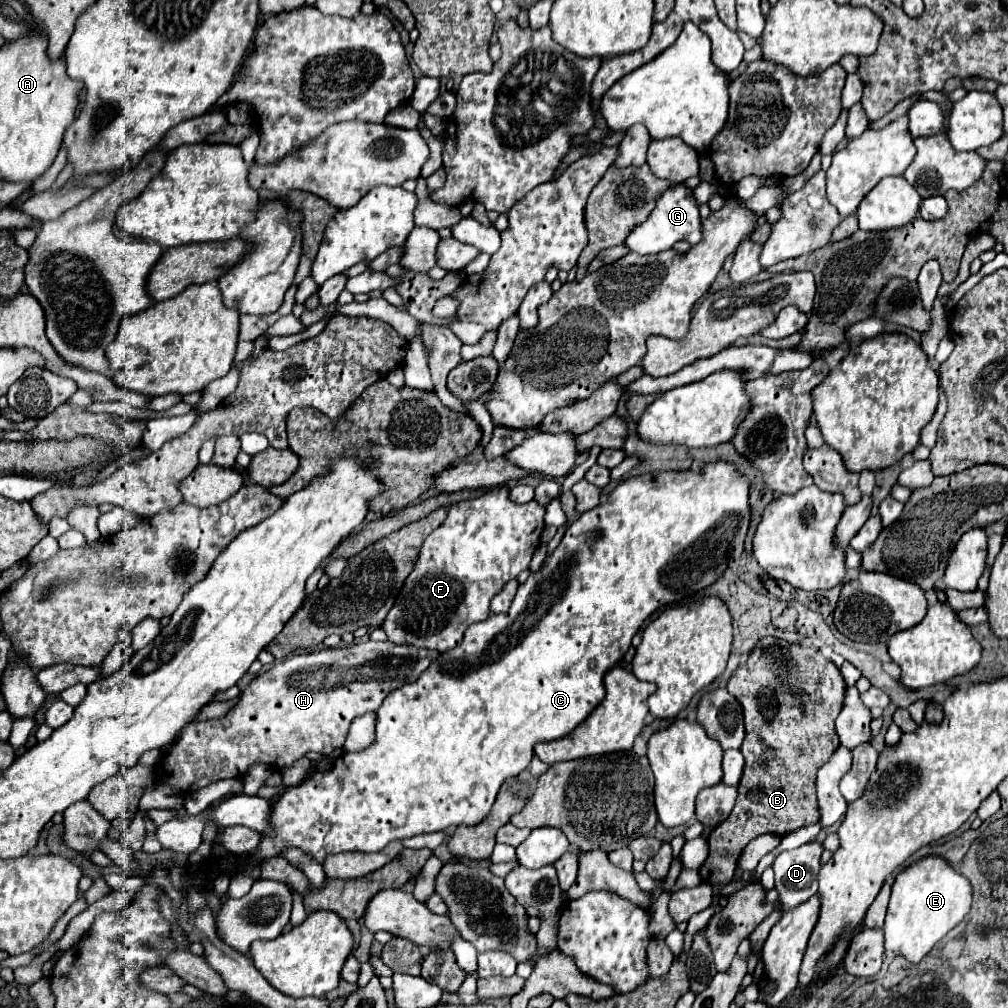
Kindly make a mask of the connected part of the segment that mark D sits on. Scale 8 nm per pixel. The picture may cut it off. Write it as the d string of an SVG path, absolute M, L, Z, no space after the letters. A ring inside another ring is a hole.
M810 841L798 849L782 851L774 859L774 889L780 895L784 911L808 901L818 891L822 851L820 841Z

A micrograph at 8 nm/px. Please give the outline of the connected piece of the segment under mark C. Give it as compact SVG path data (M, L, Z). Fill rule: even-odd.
M718 461L706 465L702 473L692 473L692 471L658 471L658 473L648 473L640 477L630 477L622 481L604 503L598 507L582 513L576 521L572 521L560 541L560 545L554 549L550 559L542 565L540 571L532 573L526 583L518 587L518 593L508 609L508 613L502 615L492 615L486 621L470 625L466 629L464 639L460 645L454 649L440 653L438 659L432 661L432 665L414 681L404 685L402 689L396 689L390 693L380 709L376 711L378 721L376 721L376 741L358 753L344 753L336 759L332 771L326 773L310 773L304 783L290 787L282 793L278 803L270 811L270 823L272 831L264 833L262 845L258 847L258 853L254 855L256 861L264 861L270 857L280 857L282 849L288 845L300 847L308 853L312 853L320 863L326 859L326 855L334 853L344 853L344 851L380 851L384 849L390 841L398 839L408 839L420 833L430 833L430 831L444 831L446 827L458 827L462 825L476 825L478 821L486 819L490 813L494 799L498 795L498 789L504 779L518 775L518 771L526 769L532 759L532 749L536 741L552 741L560 739L566 733L570 733L576 725L580 725L592 709L602 701L606 695L604 689L604 675L610 667L614 667L624 653L630 647L632 637L656 609L662 605L678 603L696 591L712 585L716 579L722 577L726 563L732 559L740 559L744 553L744 537L750 525L750 505L748 505L748 481L738 475L734 465Z

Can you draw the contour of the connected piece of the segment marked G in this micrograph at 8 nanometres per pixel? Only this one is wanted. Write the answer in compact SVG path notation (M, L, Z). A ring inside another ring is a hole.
M676 185L666 189L666 193L656 201L656 207L650 213L650 217L642 225L636 225L626 235L622 245L638 255L656 255L666 249L672 249L676 241L688 241L690 245L696 245L696 241L700 239L700 231L702 231L702 223L700 223L698 205L692 197L692 189L684 185Z

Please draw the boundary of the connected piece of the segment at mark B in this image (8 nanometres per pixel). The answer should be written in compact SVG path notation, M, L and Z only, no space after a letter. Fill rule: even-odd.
M766 637L752 651L746 665L742 665L726 689L738 697L744 711L744 727L746 737L740 747L744 757L744 773L738 783L738 799L728 815L718 827L714 827L708 835L710 855L698 869L704 883L720 883L726 885L734 877L734 869L742 849L762 833L784 835L796 831L804 825L818 823L818 799L816 799L816 773L818 769L832 757L832 753L840 747L838 735L834 733L834 717L838 717L838 709L842 709L846 683L842 679L840 669L828 661L818 649L802 649L792 643Z

